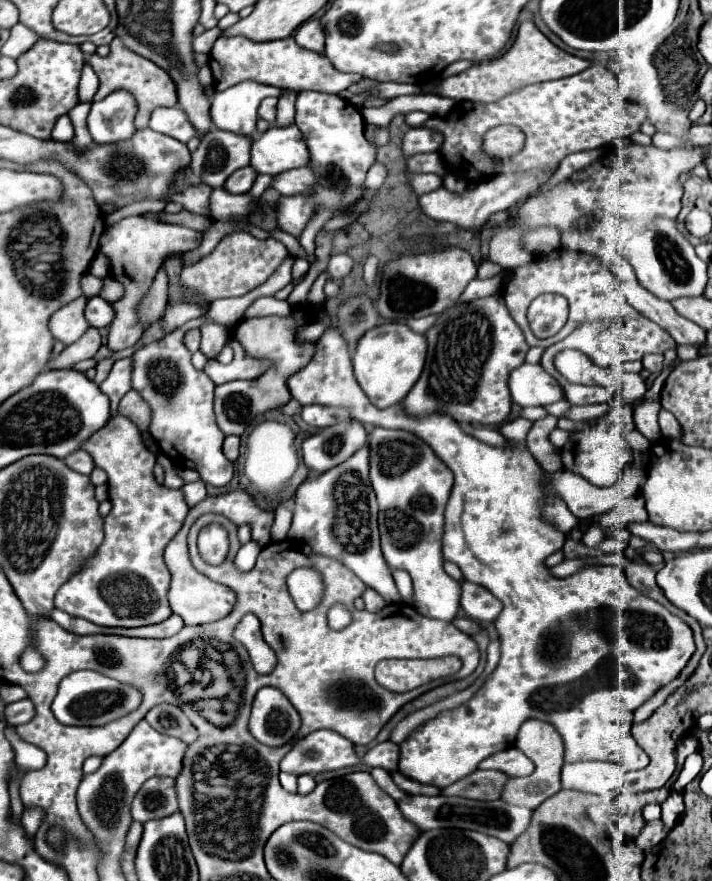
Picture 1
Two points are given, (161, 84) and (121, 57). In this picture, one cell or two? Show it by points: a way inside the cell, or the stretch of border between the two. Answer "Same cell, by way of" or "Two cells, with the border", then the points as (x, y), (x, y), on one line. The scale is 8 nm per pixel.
Same cell, by way of (136, 65)

